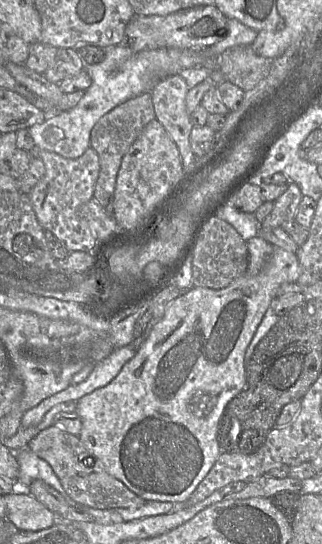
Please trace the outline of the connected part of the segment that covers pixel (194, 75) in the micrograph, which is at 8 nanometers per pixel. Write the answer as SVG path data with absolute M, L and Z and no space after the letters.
M228 18L227 33L218 43L208 48L159 48L134 52L126 44L104 48L105 58L97 64L85 65L92 80L78 104L56 116L47 118L41 124L28 128L35 142L35 149L57 153L67 159L79 158L90 147L90 134L98 120L116 106L143 93L151 93L161 79L180 74L189 89L195 87L211 74L207 65L216 63L209 57L218 57L225 50L235 46L251 46L258 32L237 19Z

